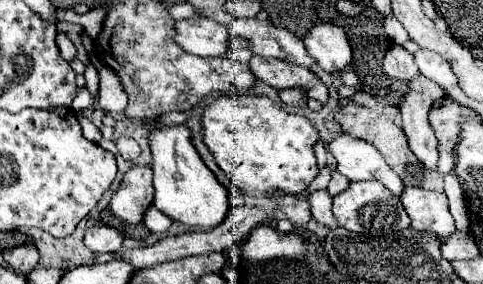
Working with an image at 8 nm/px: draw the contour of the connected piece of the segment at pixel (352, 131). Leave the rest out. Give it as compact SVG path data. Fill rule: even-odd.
M349 103L345 107L341 107L335 113L335 121L343 127L345 133L349 133L351 137L357 139L365 139L371 145L375 145L379 149L379 153L385 157L385 161L389 163L389 167L401 175L405 185L419 185L421 183L421 161L411 153L409 145L407 145L407 137L403 133L401 127L397 127L391 119L387 119L387 115L379 115L373 109L365 109L363 105L357 103ZM413 165L413 167L411 167Z

